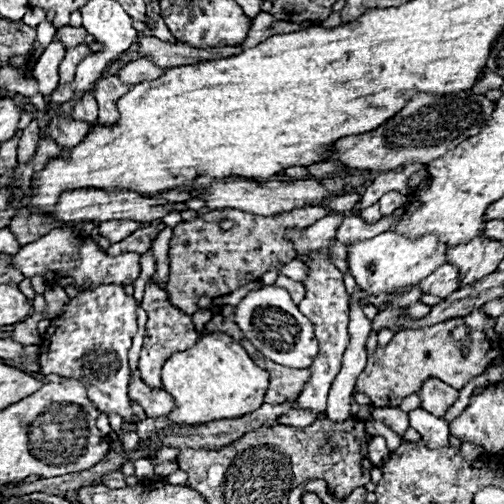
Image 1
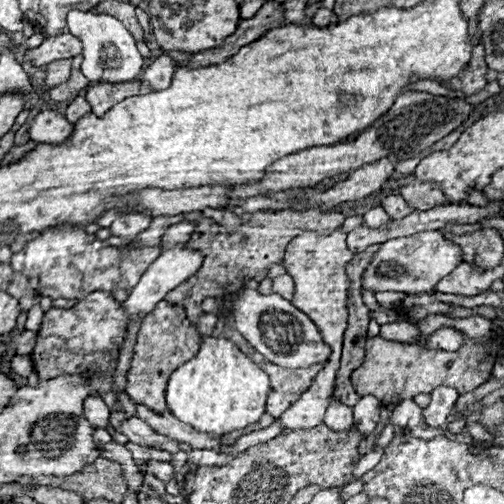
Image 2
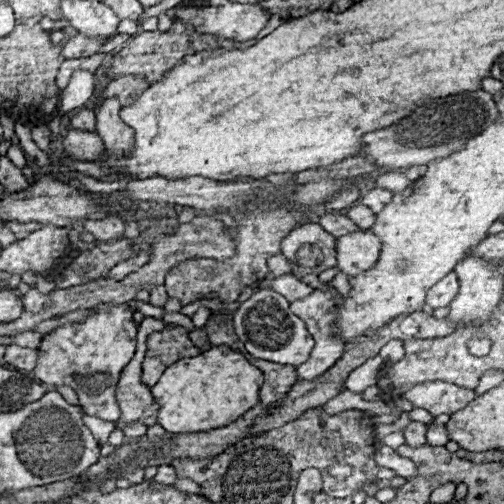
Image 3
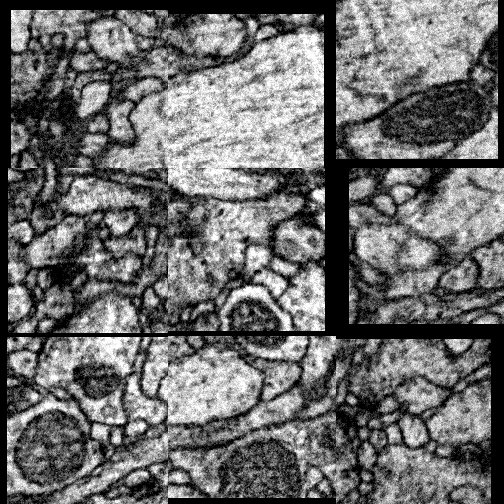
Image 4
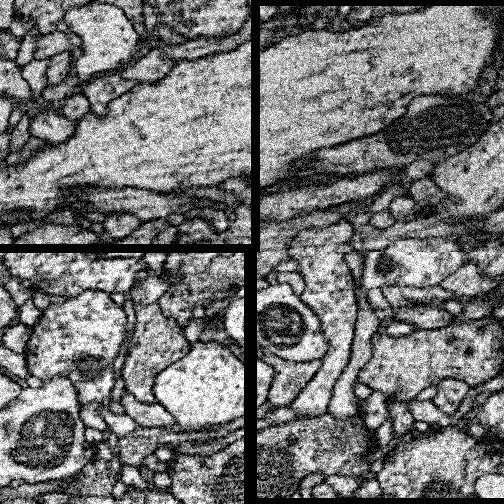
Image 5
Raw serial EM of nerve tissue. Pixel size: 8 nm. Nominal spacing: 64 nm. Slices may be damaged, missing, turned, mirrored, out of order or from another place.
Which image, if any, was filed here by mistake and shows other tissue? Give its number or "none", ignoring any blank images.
none

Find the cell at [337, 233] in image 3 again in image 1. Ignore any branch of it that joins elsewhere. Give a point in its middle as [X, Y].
[352, 229]

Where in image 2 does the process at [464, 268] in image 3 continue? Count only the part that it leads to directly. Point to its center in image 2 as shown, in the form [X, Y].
[484, 249]

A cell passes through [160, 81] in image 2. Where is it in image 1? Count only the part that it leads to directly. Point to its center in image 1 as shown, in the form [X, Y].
[145, 69]

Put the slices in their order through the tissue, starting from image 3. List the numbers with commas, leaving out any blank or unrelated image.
3, 4, 1, 5, 2

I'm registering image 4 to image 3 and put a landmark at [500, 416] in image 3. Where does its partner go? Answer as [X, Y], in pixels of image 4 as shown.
[473, 414]

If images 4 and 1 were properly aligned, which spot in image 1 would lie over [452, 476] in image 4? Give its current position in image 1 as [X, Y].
[478, 482]

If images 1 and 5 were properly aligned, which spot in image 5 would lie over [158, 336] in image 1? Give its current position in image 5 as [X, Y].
[148, 348]

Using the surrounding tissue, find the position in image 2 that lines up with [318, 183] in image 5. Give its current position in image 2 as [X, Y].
[319, 182]

